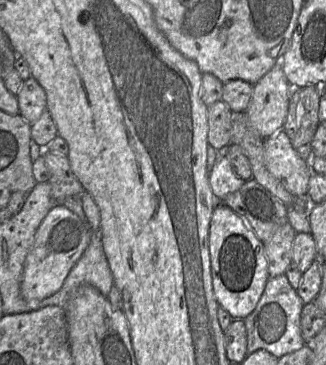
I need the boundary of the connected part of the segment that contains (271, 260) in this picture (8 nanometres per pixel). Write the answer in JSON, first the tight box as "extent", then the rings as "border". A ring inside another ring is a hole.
{"extent":[263,222,296,278],"border":[[[287,222],[280,226],[269,240],[263,242],[269,278],[285,274],[291,264],[296,233],[292,225]]]}

